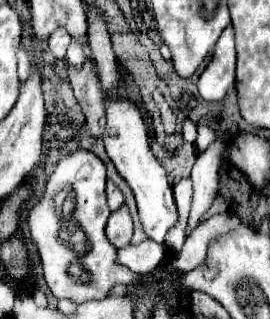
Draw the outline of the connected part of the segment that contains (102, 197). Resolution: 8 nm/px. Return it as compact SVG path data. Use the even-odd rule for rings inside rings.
M78 149L66 157L62 157L54 171L50 173L44 189L44 197L32 207L28 215L30 237L38 247L40 265L44 269L44 279L48 289L56 299L70 299L74 303L84 303L90 299L106 297L116 283L136 285L142 283L142 275L132 273L130 269L116 265L116 247L106 239L106 221L110 217L110 209L106 205L106 165L90 151ZM66 197L72 197L72 215L64 209ZM72 225L72 227L70 227ZM62 237L84 237L84 255L76 255L76 251L62 243ZM72 263L82 265L88 273L88 281L76 281L68 275L68 267Z

